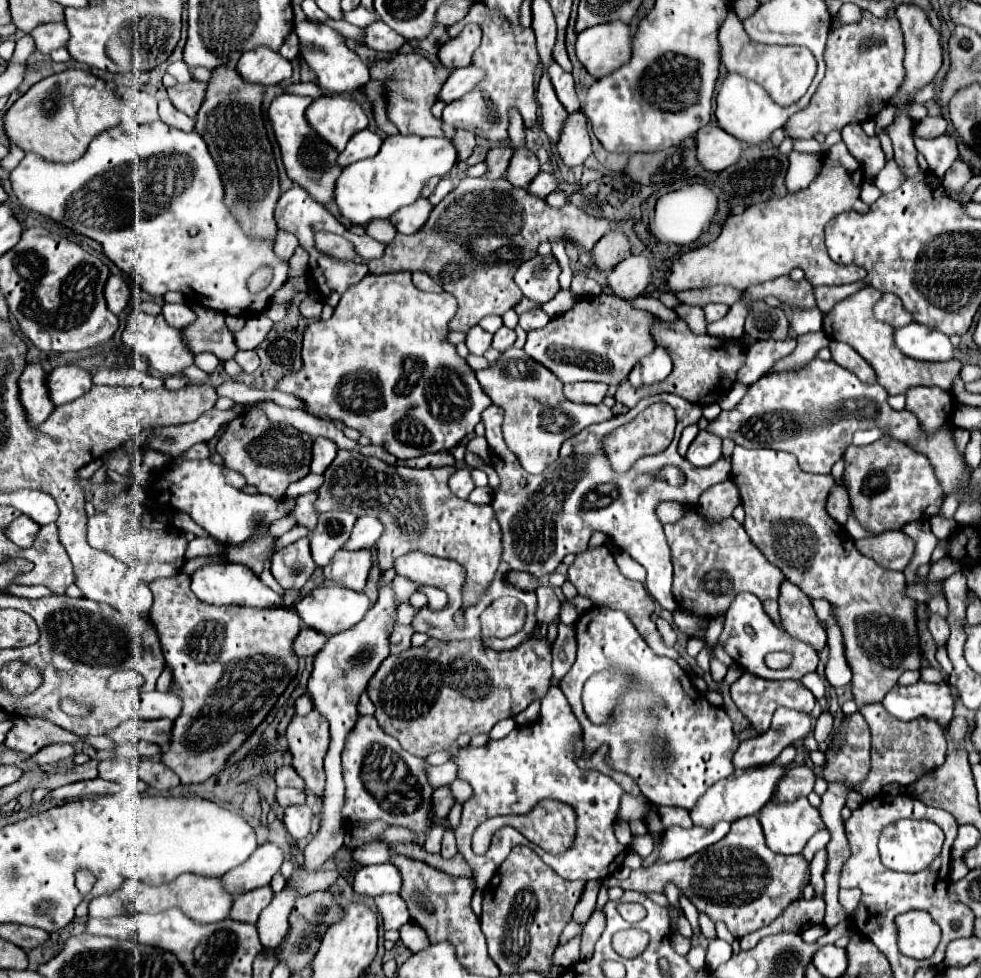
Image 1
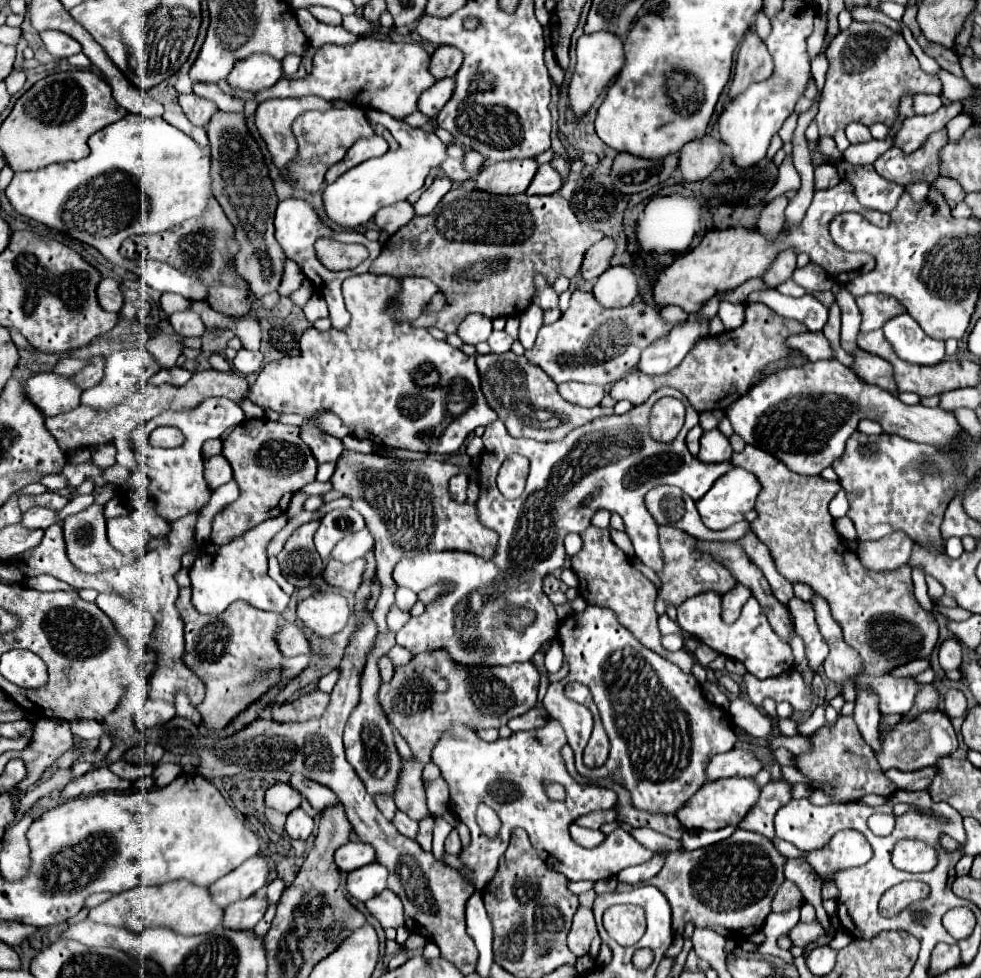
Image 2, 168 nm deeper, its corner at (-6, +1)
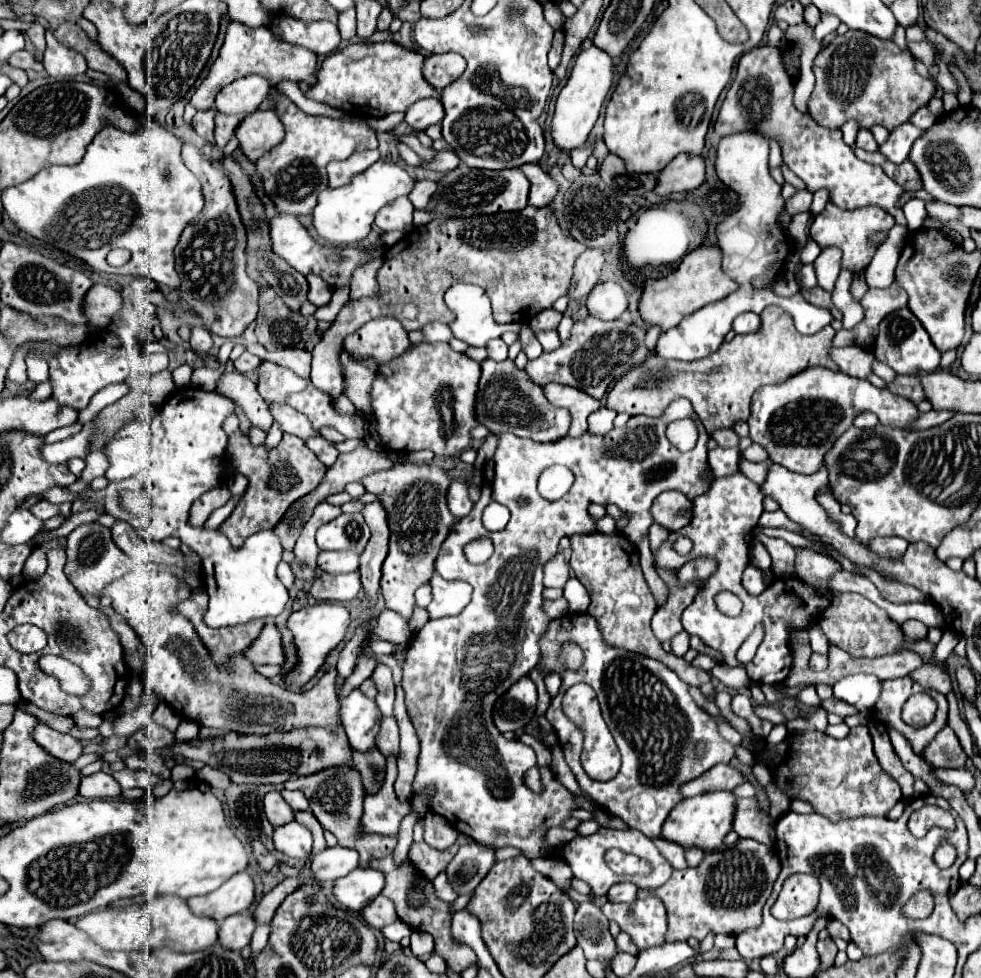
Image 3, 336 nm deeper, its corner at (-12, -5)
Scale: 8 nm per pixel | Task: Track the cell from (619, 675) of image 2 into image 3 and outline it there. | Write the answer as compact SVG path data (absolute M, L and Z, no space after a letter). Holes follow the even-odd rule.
M567 613L565 617L551 619L551 625L547 625L547 633L543 633L539 647L541 655L537 667L541 667L545 673L551 673L555 667L559 667L557 671L563 683L559 691L561 695L575 683L587 683L593 687L609 731L621 751L621 769L617 777L611 781L593 781L579 763L581 747L571 747L567 733L555 725L557 707L553 697L545 715L557 729L559 745L565 753L569 769L579 783L579 789L587 793L603 811L609 811L611 815L623 819L629 827L635 827L645 837L659 837L661 825L667 819L669 811L681 801L679 787L685 781L691 781L709 771L713 765L729 763L733 759L735 747L719 735L715 721L695 705L687 691L687 683L683 683L675 671L671 671L661 661L649 659L645 655L609 647L597 629L597 621L589 613ZM565 641L577 641L585 653L585 663L579 671L569 671L559 663L561 643ZM701 739L707 741L705 757L697 757L695 753L695 745Z

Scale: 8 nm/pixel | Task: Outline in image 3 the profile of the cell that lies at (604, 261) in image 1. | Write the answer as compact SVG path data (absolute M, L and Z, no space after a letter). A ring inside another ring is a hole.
M587 249L575 261L575 271L571 279L571 287L567 291L569 299L583 299L591 293L591 289L599 283L599 273L603 269L605 257L601 249Z

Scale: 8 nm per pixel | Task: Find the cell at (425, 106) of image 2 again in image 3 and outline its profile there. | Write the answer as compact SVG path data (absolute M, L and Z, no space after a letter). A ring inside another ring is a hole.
M423 99L417 101L415 105L411 105L411 109L407 109L405 113L405 123L413 129L427 129L429 125L441 123L445 111L439 99Z

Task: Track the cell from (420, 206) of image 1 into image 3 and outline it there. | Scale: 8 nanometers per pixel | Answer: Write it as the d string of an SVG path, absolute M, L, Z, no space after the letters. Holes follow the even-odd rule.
M399 197L379 209L375 217L375 225L381 231L405 231L407 225L413 223L413 205L407 197Z

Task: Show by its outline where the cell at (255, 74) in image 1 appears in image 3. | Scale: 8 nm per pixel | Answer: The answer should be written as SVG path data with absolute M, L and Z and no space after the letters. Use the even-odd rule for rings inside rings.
M247 75L217 93L215 109L225 115L249 115L259 109L261 101L267 99L267 93L267 79L261 75Z

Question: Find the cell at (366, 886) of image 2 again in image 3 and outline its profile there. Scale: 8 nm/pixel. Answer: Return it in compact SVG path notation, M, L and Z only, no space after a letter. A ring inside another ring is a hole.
M353 869L351 875L333 883L333 897L339 907L361 911L369 905L385 887L385 875L377 869Z

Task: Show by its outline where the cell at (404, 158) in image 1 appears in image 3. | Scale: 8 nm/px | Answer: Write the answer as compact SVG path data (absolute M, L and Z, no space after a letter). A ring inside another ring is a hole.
M377 161L363 173L355 175L351 185L339 189L325 189L323 193L319 193L317 205L313 209L313 227L319 233L319 237L323 237L333 245L359 243L369 235L375 213L395 197L409 195L413 183L415 179L407 173L407 169L399 167L397 163Z

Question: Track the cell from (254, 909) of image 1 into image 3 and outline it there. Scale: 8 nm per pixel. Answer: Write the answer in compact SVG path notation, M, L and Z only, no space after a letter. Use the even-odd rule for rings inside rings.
M231 915L219 925L219 943L227 949L241 951L249 945L255 931L255 919L251 915Z

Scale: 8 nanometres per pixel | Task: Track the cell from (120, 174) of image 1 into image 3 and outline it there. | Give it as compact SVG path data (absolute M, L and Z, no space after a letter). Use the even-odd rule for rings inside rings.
M145 117L141 121L143 127L137 133L125 133L105 125L87 147L81 163L71 167L47 167L29 181L5 189L1 193L3 209L21 231L81 259L93 271L143 275L151 277L157 285L179 289L174 248L185 225L201 213L201 183L181 161L181 141L163 125L151 123ZM115 247L131 251L131 259L123 267L107 265L105 257Z

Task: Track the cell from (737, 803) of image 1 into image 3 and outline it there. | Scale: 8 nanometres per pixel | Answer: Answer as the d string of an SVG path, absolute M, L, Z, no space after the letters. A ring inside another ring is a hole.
M715 791L715 793L705 793L697 797L683 799L675 809L669 813L667 821L663 823L661 837L665 841L679 843L683 849L697 847L705 853L715 851L723 837L733 829L733 811L735 811L735 795L729 791Z

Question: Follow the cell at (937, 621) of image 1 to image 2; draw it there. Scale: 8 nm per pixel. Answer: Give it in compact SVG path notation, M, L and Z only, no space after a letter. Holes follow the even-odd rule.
M949 637L941 643L939 647L939 663L941 667L947 671L947 669L957 669L961 665L961 659L963 659L963 653L961 653L961 643L957 641L957 637Z

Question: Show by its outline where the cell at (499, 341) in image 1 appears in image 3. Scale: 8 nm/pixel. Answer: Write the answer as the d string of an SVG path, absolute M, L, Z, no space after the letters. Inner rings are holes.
M491 339L491 341L487 341L485 349L489 353L489 359L493 359L493 361L507 359L507 345L503 343L503 339Z

